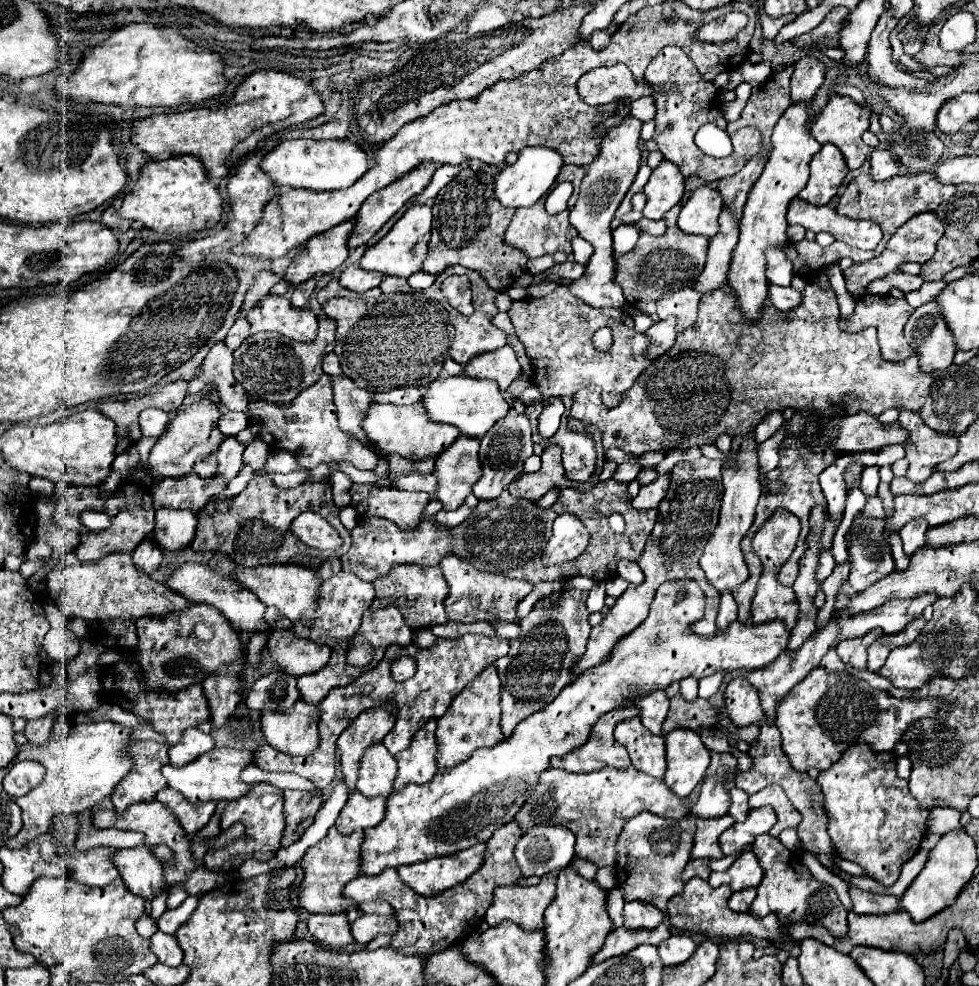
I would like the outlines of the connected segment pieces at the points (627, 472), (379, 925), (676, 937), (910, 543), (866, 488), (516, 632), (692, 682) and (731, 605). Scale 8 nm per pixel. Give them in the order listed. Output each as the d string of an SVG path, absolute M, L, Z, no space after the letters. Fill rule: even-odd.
M625 462L625 464L619 464L617 466L617 470L615 470L615 474L613 474L613 478L617 478L617 480L621 480L621 482L631 482L631 480L635 480L635 472L633 472L633 462Z
M361 914L351 924L351 934L355 938L355 944L367 946L375 936L379 934L393 934L397 930L397 920L393 916L367 916Z
M673 934L665 942L659 944L659 956L665 966L679 966L681 962L687 962L697 950L697 944L687 934Z
M921 518L909 522L905 528L899 530L899 536L903 540L903 550L907 556L915 554L917 550L921 550L925 546L925 532L927 532L929 524Z
M867 466L861 474L861 490L865 496L873 496L879 486L879 466Z
M493 622L493 626L495 626L495 632L497 632L501 638L513 640L513 638L519 638L519 636L521 636L521 626L519 626L519 622L513 622L513 624Z
M685 678L685 680L681 680L681 696L685 698L685 700L695 700L697 698L697 678Z
M725 592L721 594L721 606L719 606L719 616L717 616L717 628L725 630L731 622L737 620L737 604L733 594Z

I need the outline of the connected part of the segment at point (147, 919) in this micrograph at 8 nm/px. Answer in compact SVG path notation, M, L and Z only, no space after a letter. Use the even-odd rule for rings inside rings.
M141 916L137 920L137 932L141 938L151 938L157 932L157 924L151 920L151 916Z

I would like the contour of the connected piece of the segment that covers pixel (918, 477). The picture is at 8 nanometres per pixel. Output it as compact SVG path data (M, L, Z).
M901 410L899 422L909 432L909 442L905 444L909 460L907 478L913 482L925 482L935 472L937 464L959 450L959 438L955 434L939 434L931 430L911 410Z

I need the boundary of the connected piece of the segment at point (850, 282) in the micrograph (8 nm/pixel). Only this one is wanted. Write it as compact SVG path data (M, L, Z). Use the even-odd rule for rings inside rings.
M917 214L917 218L911 218L909 222L905 222L905 226L901 226L901 230L897 230L893 234L893 238L887 242L887 248L883 250L883 254L867 260L867 262L861 262L861 264L851 264L843 274L845 274L845 282L847 282L847 290L855 296L855 298L861 298L863 296L863 290L869 282L877 280L877 278L885 278L893 272L899 272L903 264L907 262L927 262L933 252L935 252L935 244L937 240L943 236L943 224L941 220L937 218L937 214Z

